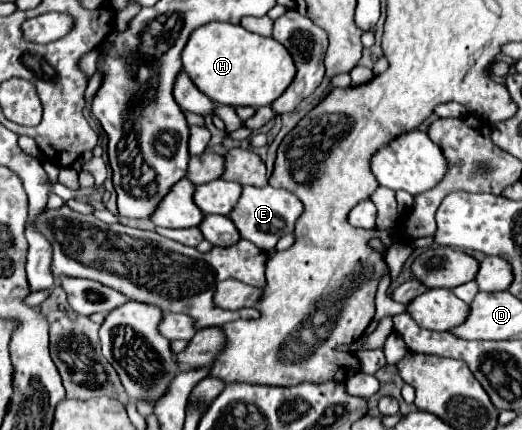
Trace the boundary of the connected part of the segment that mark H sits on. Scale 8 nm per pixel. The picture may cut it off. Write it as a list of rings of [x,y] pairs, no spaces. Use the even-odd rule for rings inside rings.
[[[223,22],[205,24],[191,34],[183,50],[183,70],[189,74],[193,84],[203,94],[207,94],[213,102],[227,104],[227,106],[251,106],[251,108],[271,106],[287,90],[287,86],[293,82],[295,72],[297,72],[291,54],[275,38],[265,38],[237,24],[223,24]]]

